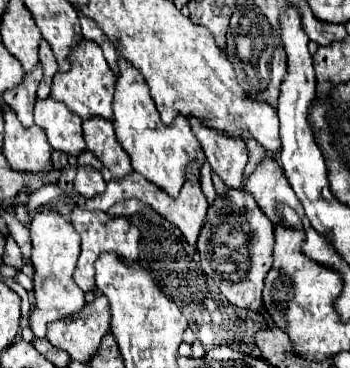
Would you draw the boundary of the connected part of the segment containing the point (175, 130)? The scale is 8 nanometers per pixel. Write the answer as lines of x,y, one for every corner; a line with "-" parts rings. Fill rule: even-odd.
116,48
116,54
118,54
118,76
116,76
112,122
114,122
114,130
116,130
116,136
118,136
118,142
128,152
128,156
132,160
132,168
136,168
146,180
150,180
158,188
166,190
170,196
178,196
178,192
180,192
180,188
184,184
184,168
186,168
186,164
190,160
198,160
202,164
204,162
204,152
202,152
196,136
192,134
186,116
176,116
174,122
168,124
168,126
162,124
162,120
158,116
158,110
156,110
156,104
154,104
154,100
150,96
150,88
148,88
146,80
138,74
138,70
128,60
124,60
120,56
118,48

